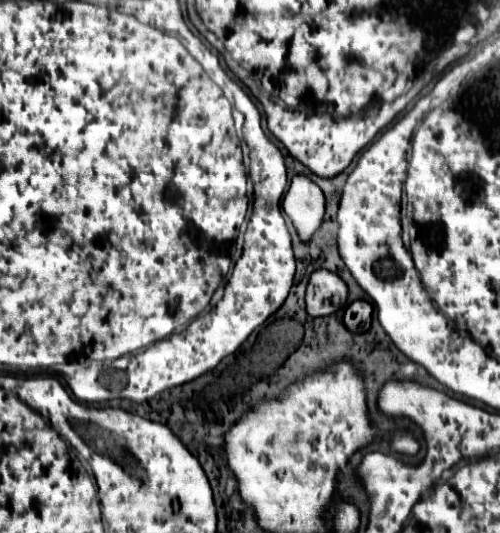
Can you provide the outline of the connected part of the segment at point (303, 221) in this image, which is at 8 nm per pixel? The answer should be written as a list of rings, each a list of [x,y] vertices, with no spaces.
[[[294,177],[290,189],[284,195],[282,207],[286,215],[292,219],[292,225],[302,243],[310,243],[316,231],[324,221],[324,195],[318,185],[314,185],[308,177]]]

